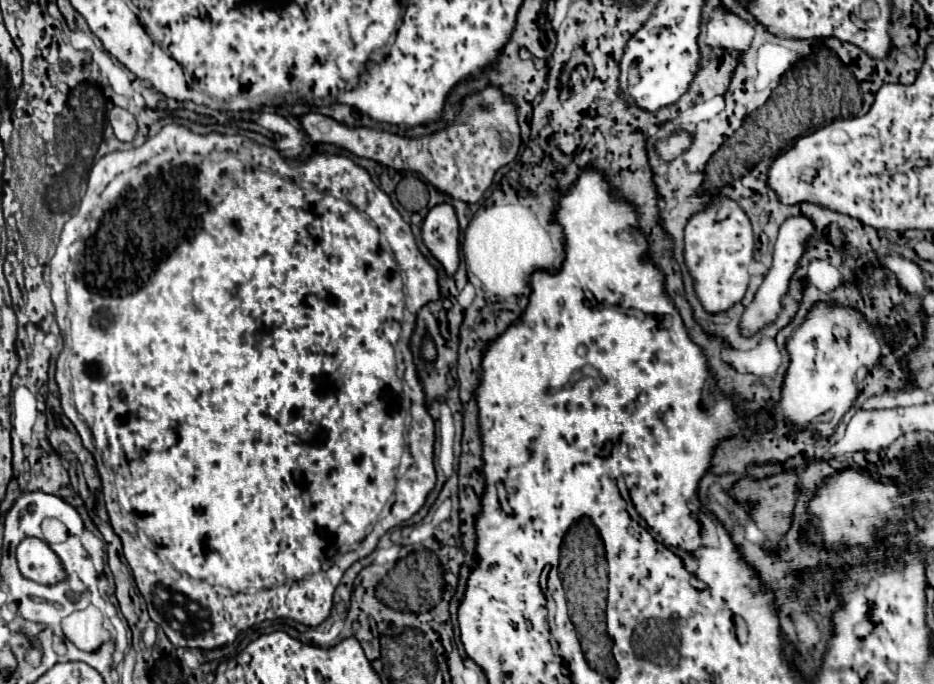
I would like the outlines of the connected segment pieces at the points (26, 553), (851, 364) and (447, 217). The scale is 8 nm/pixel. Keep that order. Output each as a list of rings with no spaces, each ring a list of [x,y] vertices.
[[[25,538],[17,546],[17,562],[19,562],[21,574],[29,580],[35,580],[41,584],[55,584],[65,578],[65,572],[57,554],[49,548],[47,542],[39,538]]]
[[[817,306],[801,328],[795,330],[793,338],[787,342],[787,350],[791,354],[791,366],[785,376],[779,412],[793,424],[811,428],[823,436],[835,430],[837,422],[857,398],[855,372],[861,366],[875,366],[879,356],[887,352],[877,338],[877,328],[869,326],[859,312],[833,306]]]
[[[449,204],[431,208],[423,220],[423,242],[431,254],[453,274],[460,263],[460,228],[455,210]]]

